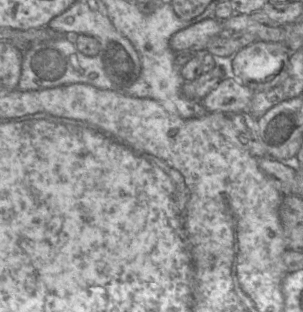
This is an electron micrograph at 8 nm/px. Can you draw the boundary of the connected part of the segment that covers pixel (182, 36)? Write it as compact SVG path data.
M213 16L176 32L170 38L169 45L175 53L183 50L205 51L207 42L213 36L223 33L222 21Z

